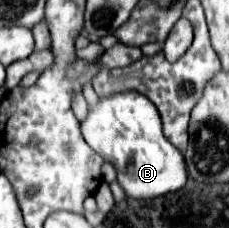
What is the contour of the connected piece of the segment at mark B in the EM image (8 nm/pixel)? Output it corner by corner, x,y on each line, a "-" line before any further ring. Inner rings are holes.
135,90
117,92
117,94
111,94
109,98
99,98
97,104
89,106
89,112
87,112
85,120
81,122
81,134
83,134
85,142
105,162
113,164
113,168
117,170
117,182
121,184
121,188
131,198
163,196
167,192
175,192
175,190
183,188
183,184
187,180
183,154
165,138
163,126
161,126
161,116
159,116
157,108
153,106
153,102
149,102
149,98
145,98
141,94
135,94

